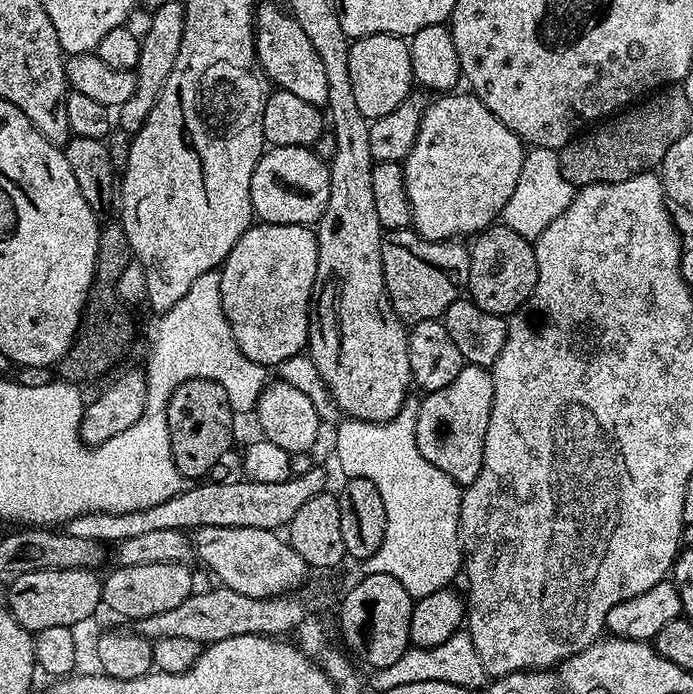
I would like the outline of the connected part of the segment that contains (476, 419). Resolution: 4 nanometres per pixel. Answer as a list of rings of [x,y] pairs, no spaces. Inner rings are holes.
[[[465,363],[450,386],[442,386],[442,390],[434,390],[423,398],[425,400],[419,401],[420,409],[416,415],[416,445],[422,450],[422,458],[450,474],[456,484],[472,484],[482,470],[486,426],[490,426],[490,410],[494,402],[491,371]]]

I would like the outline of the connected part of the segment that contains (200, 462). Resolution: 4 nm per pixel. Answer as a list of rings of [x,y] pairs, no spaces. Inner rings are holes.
[[[194,378],[193,380],[187,380],[186,382],[182,382],[174,390],[174,394],[170,398],[170,402],[168,403],[168,409],[166,410],[166,422],[168,423],[168,433],[170,434],[172,457],[174,458],[174,462],[178,466],[181,477],[183,477],[185,481],[196,482],[199,481],[201,478],[207,477],[209,475],[211,467],[214,466],[216,463],[223,461],[225,457],[228,456],[226,454],[232,448],[232,404],[234,408],[234,400],[233,397],[230,395],[229,389],[225,387],[225,385],[214,382],[213,380]]]

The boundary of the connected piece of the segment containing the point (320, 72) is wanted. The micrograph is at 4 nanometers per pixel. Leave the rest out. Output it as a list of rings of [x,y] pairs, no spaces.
[[[261,3],[257,7],[256,60],[277,89],[298,94],[298,98],[317,106],[327,105],[328,83],[322,58],[318,58],[318,50],[314,50],[310,38],[306,38],[306,33],[302,31],[302,26],[298,26],[295,18],[282,8],[281,10],[274,4]]]

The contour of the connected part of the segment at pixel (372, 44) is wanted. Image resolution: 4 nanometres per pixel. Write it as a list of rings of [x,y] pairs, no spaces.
[[[374,34],[364,36],[360,40],[352,40],[348,46],[350,58],[350,87],[354,90],[354,99],[358,102],[358,110],[368,121],[374,121],[390,114],[401,102],[413,95],[414,81],[412,78],[412,63],[410,62],[409,41],[403,36],[390,34]]]

